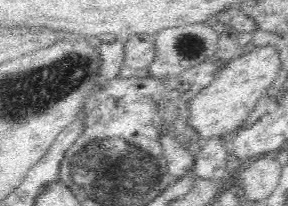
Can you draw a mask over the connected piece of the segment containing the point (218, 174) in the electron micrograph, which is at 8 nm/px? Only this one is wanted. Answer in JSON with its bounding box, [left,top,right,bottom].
[193,137,229,180]

